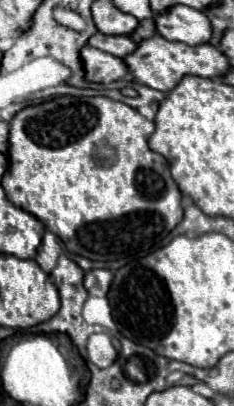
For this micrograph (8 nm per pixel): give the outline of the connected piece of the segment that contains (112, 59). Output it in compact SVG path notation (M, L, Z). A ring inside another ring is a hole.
M84 47L80 57L84 61L86 79L94 81L94 83L118 81L128 71L124 59L120 59L116 55L110 55L110 53L104 53L100 49L94 49L94 47Z

